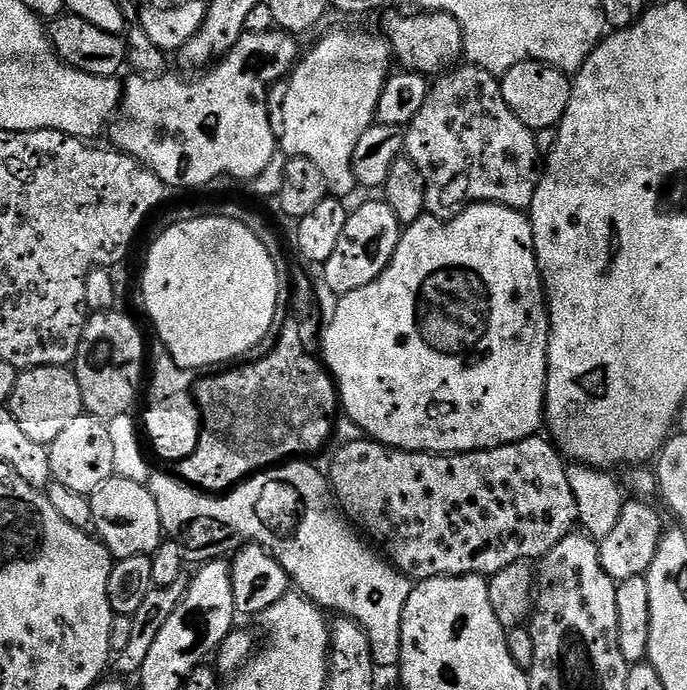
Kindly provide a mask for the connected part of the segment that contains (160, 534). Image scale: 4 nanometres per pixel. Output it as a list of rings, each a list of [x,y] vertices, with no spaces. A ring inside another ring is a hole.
[[[113,475],[97,492],[91,493],[92,526],[100,543],[108,547],[116,560],[135,556],[152,556],[157,552],[166,533],[158,514],[158,502],[150,494],[147,484],[130,482]]]

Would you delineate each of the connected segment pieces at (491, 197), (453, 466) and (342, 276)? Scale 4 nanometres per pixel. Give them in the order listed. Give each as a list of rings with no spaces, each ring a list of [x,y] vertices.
[[[475,66],[460,67],[443,73],[429,87],[422,110],[418,110],[406,125],[406,155],[418,170],[422,170],[422,178],[426,178],[427,215],[452,220],[469,204],[501,204],[507,208],[531,209],[542,175],[542,153],[538,150],[536,133],[524,125],[510,106],[506,106],[497,77]]]
[[[537,434],[530,438],[522,438],[513,444],[503,444],[497,448],[487,448],[481,452],[454,452],[451,454],[405,452],[399,448],[389,448],[387,444],[377,444],[371,438],[361,438],[358,442],[341,444],[335,449],[337,452],[336,457],[332,460],[330,487],[345,517],[357,529],[363,530],[369,541],[379,545],[386,553],[387,559],[395,564],[397,570],[403,572],[409,580],[419,582],[428,580],[431,576],[483,576],[490,578],[494,574],[498,574],[498,570],[506,570],[506,566],[539,561],[547,552],[554,550],[558,546],[558,542],[562,542],[562,538],[566,538],[577,527],[580,510],[578,502],[574,498],[574,490],[570,490],[568,468],[555,443],[548,438],[543,440],[542,437],[543,435]]]
[[[377,198],[368,200],[357,208],[353,207],[348,213],[346,227],[342,230],[334,254],[330,254],[330,258],[322,265],[323,287],[341,297],[350,294],[350,290],[362,290],[362,286],[370,286],[370,282],[374,282],[374,278],[386,270],[390,258],[394,258],[401,231],[398,214],[394,214],[387,200]]]

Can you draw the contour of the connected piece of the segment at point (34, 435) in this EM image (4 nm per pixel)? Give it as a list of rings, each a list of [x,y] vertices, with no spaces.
[[[38,366],[25,368],[14,382],[14,394],[10,394],[6,405],[8,413],[18,422],[19,428],[33,442],[50,445],[74,418],[84,412],[82,390],[78,390],[78,378],[68,366]]]

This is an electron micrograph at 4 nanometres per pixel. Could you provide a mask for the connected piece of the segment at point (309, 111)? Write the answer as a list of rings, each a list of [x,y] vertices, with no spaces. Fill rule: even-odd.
[[[332,32],[329,36],[322,37],[309,52],[307,49],[287,77],[288,89],[280,104],[280,116],[278,112],[278,144],[283,155],[289,158],[310,158],[310,162],[314,162],[322,170],[329,193],[337,198],[348,198],[352,191],[357,191],[352,165],[354,150],[362,139],[362,134],[366,134],[366,130],[376,120],[378,100],[382,98],[382,90],[394,68],[391,43],[377,32]]]

